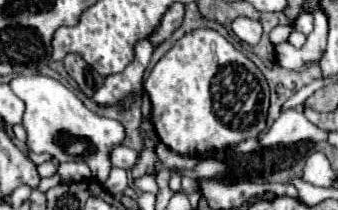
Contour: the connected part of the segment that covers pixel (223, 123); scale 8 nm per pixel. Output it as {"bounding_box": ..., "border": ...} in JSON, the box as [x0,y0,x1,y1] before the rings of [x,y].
{"bounding_box":[144,28,270,156],"border":[[[200,28],[180,38],[150,70],[144,90],[152,102],[150,120],[160,142],[182,156],[200,156],[208,150],[226,150],[242,140],[258,138],[266,128],[270,92],[264,74],[226,38],[210,28]]]}

